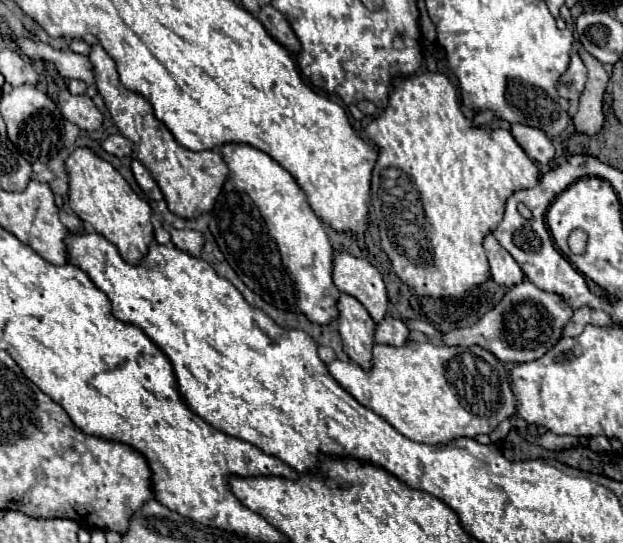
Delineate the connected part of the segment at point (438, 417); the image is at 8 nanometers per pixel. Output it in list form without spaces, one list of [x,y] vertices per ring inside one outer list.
[[[406,341],[402,347],[376,343],[368,371],[340,359],[330,361],[328,371],[358,403],[418,443],[444,445],[458,437],[490,433],[516,409],[506,369],[482,347],[446,347],[430,341]]]

